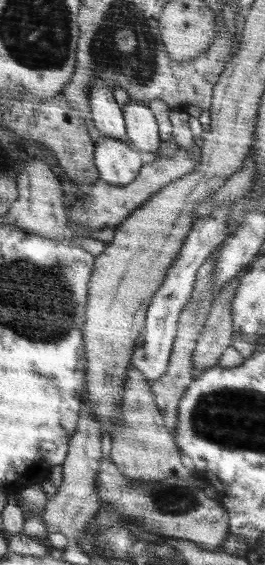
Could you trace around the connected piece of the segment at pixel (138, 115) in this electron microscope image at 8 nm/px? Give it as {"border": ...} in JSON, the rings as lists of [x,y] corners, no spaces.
{"border":[[[129,99],[124,105],[122,112],[128,140],[143,152],[155,152],[162,140],[153,112],[146,103],[136,100]]]}

